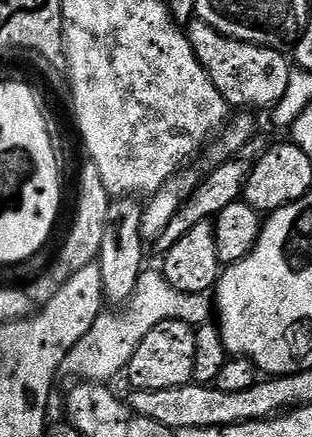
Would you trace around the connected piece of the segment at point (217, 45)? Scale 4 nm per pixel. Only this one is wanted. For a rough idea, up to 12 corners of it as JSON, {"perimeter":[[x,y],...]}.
{"perimeter":[[186,34],[229,108],[272,109],[294,68],[285,52],[226,37]]}

